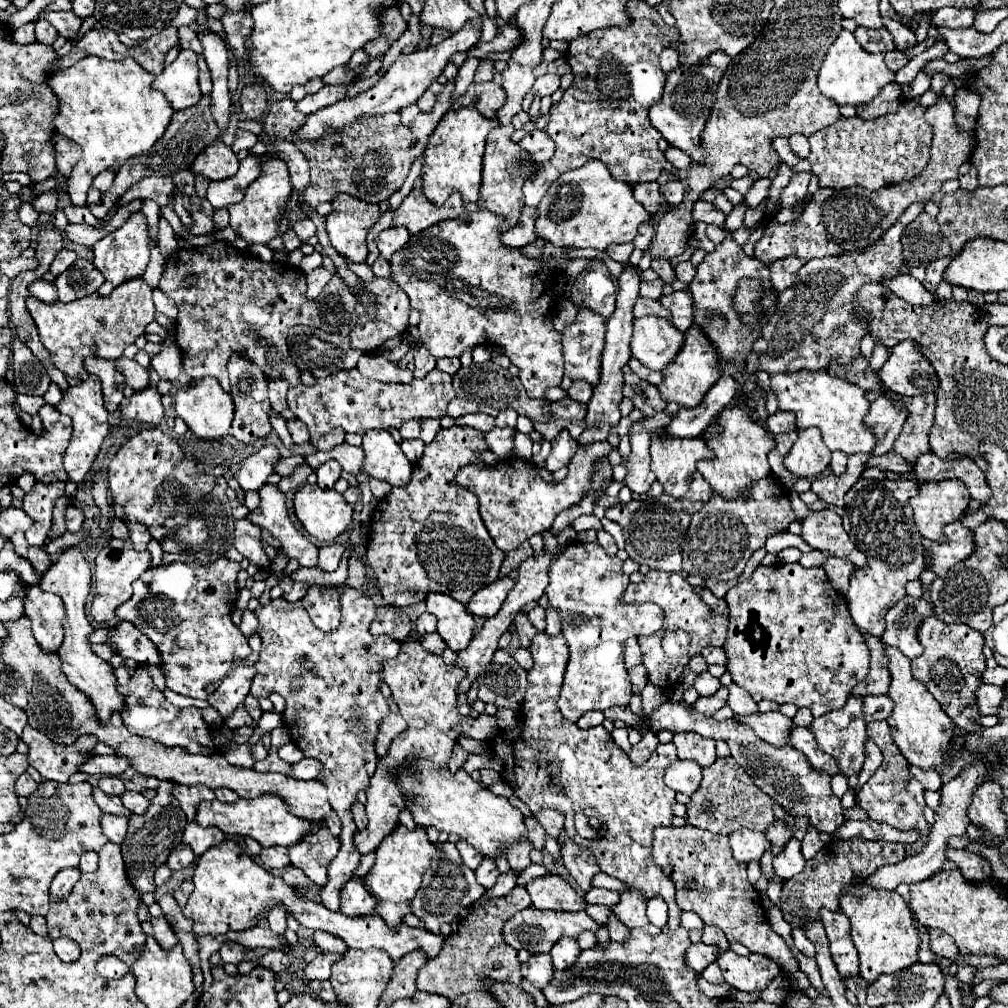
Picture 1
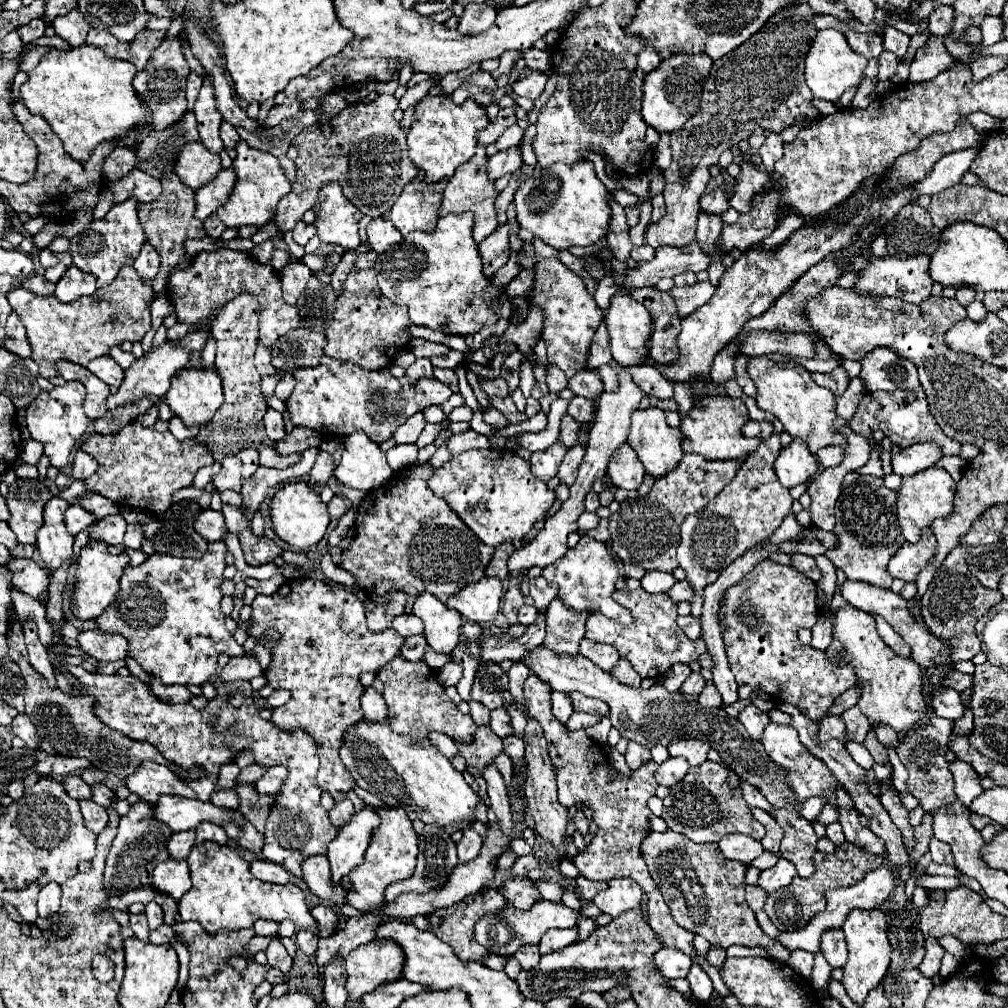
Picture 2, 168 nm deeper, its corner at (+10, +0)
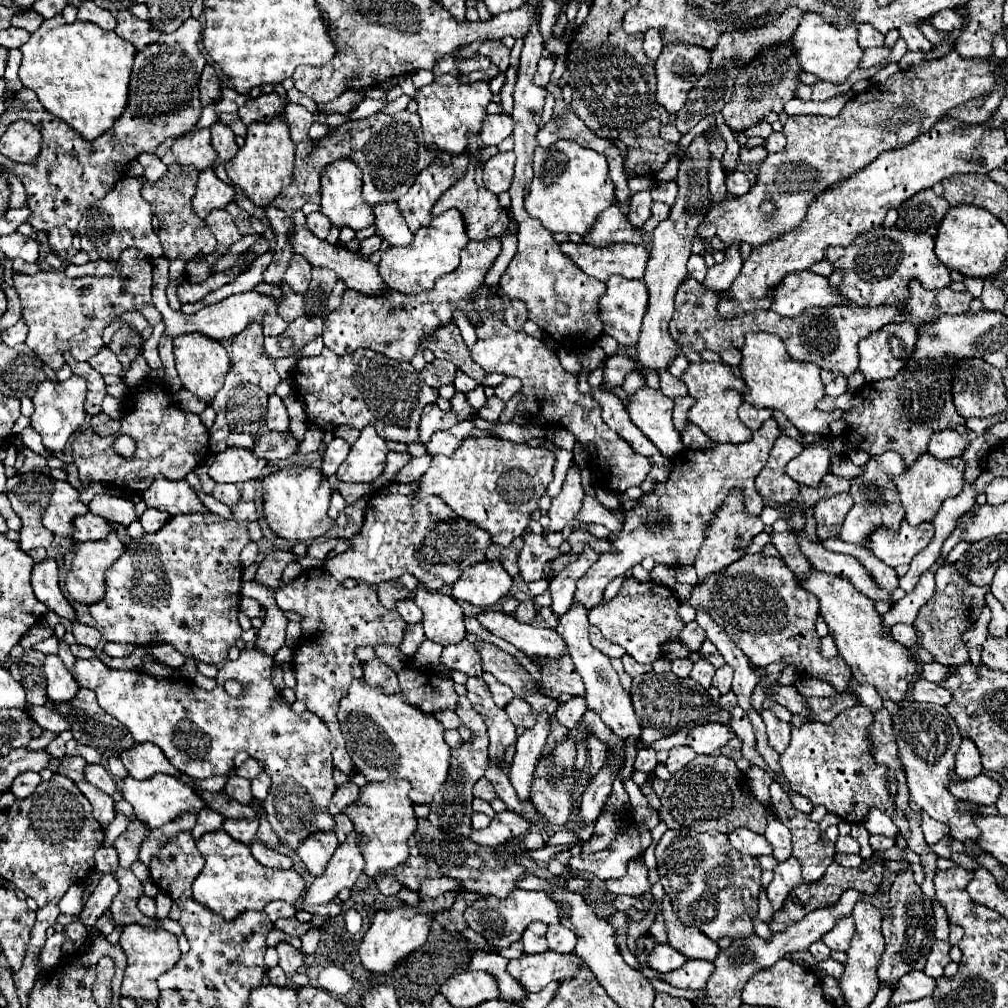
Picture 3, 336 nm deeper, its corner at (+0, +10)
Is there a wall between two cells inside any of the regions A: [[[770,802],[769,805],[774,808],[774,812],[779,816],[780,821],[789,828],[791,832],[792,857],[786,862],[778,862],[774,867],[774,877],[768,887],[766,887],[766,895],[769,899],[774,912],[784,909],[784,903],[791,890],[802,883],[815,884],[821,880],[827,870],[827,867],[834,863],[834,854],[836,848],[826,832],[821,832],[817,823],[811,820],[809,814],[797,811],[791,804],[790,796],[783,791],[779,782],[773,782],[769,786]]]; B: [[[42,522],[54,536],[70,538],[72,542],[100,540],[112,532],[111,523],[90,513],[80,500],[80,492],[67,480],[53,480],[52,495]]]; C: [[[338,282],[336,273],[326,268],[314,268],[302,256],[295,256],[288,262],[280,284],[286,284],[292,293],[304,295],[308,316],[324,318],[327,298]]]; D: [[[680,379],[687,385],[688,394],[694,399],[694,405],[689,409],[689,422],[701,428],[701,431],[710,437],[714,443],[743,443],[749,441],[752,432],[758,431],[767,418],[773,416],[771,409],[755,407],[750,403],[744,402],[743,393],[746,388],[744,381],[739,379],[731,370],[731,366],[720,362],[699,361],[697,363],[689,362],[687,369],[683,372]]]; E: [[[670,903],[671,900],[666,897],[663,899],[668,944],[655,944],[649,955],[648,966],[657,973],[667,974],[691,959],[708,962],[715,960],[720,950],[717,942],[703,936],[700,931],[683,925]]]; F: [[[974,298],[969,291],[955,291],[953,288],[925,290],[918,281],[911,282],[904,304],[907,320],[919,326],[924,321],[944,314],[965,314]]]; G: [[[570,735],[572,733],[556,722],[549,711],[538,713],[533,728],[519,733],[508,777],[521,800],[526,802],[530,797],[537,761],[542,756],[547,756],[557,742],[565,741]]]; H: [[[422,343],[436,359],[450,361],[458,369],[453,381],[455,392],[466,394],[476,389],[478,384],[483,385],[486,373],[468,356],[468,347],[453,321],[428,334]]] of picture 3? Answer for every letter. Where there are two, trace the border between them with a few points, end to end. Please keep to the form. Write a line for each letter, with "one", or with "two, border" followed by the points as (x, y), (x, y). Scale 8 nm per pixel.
A: two, border (792, 857), (799, 864), (799, 872), (803, 882)
B: two, border (88, 512), (78, 515), (71, 522), (71, 538)
C: two, border (313, 267), (311, 278), (304, 294)
D: two, border (743, 401), (738, 406), (737, 416), (752, 431)
E: two, border (667, 944), (678, 951), (688, 959)
F: one
G: two, border (553, 717), (541, 751), (542, 755)
H: two, border (458, 371), (467, 374), (478, 383)

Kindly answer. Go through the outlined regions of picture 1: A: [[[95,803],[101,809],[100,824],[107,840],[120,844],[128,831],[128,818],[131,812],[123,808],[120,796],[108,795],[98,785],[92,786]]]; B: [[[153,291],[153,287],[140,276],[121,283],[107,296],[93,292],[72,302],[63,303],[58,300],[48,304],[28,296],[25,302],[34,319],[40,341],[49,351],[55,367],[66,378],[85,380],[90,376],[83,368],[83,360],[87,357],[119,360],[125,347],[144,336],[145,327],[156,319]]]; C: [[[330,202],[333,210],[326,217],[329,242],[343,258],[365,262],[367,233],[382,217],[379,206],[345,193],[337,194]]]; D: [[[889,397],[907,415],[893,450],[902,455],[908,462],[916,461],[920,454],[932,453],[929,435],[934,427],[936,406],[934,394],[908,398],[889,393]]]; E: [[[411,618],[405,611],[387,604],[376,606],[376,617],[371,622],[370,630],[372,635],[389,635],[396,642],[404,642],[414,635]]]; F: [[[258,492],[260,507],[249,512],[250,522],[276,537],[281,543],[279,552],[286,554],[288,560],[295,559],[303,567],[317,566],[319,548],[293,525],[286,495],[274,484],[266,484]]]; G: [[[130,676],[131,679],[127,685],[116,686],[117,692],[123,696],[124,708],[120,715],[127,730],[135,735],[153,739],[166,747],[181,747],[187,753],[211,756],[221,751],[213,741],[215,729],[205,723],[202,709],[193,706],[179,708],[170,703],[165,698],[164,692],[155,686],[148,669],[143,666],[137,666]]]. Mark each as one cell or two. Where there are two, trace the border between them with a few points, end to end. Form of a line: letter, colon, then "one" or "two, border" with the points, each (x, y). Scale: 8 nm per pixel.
A: two, border (102, 812), (123, 814), (127, 818)
B: one
C: one
D: one
E: one
F: one
G: one

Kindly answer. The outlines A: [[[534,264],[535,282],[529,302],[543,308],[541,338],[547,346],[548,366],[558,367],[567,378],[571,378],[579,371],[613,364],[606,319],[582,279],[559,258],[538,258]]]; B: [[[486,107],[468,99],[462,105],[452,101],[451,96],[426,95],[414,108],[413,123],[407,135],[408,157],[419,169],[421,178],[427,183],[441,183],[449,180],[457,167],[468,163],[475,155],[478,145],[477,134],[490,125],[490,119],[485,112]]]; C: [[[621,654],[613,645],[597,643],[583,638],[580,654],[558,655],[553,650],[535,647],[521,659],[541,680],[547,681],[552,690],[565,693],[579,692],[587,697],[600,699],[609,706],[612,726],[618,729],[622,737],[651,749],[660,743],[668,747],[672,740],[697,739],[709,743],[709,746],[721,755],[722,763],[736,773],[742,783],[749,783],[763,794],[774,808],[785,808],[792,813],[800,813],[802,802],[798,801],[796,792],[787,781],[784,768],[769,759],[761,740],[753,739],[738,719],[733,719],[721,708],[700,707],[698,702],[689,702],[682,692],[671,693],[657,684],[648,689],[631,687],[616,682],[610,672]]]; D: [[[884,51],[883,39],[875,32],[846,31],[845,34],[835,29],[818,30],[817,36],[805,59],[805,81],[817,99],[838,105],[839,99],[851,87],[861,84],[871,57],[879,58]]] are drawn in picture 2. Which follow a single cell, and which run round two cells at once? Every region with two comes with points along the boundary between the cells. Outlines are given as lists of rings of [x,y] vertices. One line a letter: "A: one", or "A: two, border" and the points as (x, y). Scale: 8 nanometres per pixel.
A: two, border (603, 317), (599, 321), (589, 347), (587, 357), (588, 368)
B: one
C: two, border (579, 654), (584, 655), (603, 670), (609, 672)
D: two, border (845, 34), (844, 36), (848, 44), (868, 59)

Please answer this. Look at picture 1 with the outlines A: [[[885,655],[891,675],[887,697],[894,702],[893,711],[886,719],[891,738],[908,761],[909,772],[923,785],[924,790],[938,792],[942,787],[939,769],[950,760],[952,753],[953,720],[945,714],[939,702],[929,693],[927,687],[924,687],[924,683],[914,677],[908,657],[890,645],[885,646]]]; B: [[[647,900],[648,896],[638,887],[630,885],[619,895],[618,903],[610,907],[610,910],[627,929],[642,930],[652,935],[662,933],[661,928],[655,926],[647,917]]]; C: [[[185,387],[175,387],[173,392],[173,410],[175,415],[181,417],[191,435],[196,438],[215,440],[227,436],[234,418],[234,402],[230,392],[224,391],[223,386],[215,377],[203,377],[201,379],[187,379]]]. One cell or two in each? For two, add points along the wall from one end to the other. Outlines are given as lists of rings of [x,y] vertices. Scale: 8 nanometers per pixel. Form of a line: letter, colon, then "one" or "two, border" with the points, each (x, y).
A: two, border (909, 764), (916, 765), (921, 769), (938, 769)
B: one
C: one

